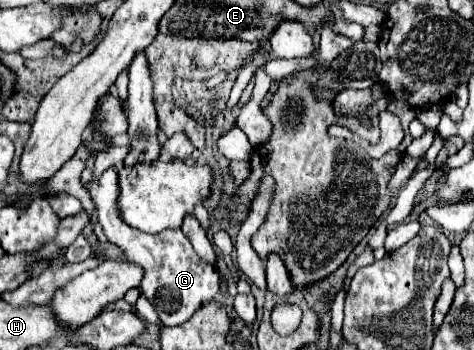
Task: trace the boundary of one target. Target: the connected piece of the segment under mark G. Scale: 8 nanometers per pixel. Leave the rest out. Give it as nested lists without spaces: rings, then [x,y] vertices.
[[[114,168],[104,170],[98,182],[88,184],[88,190],[98,206],[98,221],[106,238],[124,250],[122,254],[124,260],[144,266],[146,274],[140,284],[140,290],[148,298],[148,302],[156,308],[158,316],[166,326],[178,326],[186,322],[200,306],[214,300],[214,296],[218,294],[218,272],[210,264],[196,258],[196,252],[192,250],[192,246],[188,246],[188,238],[184,238],[182,230],[164,230],[160,234],[146,234],[124,222],[124,218],[118,212],[120,186],[118,172]]]

